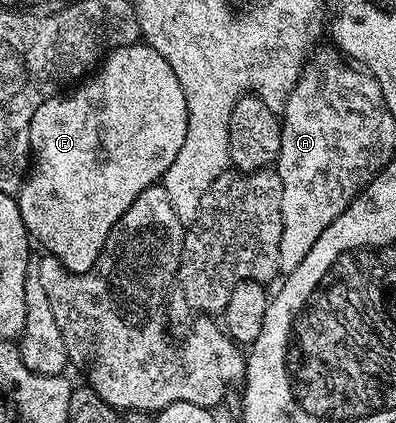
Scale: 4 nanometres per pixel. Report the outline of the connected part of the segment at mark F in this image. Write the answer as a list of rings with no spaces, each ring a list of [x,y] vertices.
[[[141,40],[132,42],[130,46],[120,46],[118,50],[109,51],[88,77],[78,81],[68,92],[56,94],[51,100],[43,100],[43,104],[39,104],[38,110],[35,111],[35,116],[31,116],[31,165],[25,183],[21,185],[21,192],[16,195],[19,212],[23,216],[23,224],[29,229],[30,239],[36,245],[38,242],[45,249],[46,255],[59,259],[71,272],[89,273],[97,265],[101,251],[105,249],[105,241],[109,239],[111,228],[115,228],[119,216],[123,216],[123,212],[131,208],[133,201],[144,190],[158,185],[164,179],[167,168],[171,168],[175,156],[179,156],[179,148],[183,148],[183,140],[187,140],[187,100],[183,96],[183,88],[179,88],[175,72],[171,72],[171,64],[167,64],[167,60],[163,60],[163,56],[155,52],[155,48],[146,46]]]

